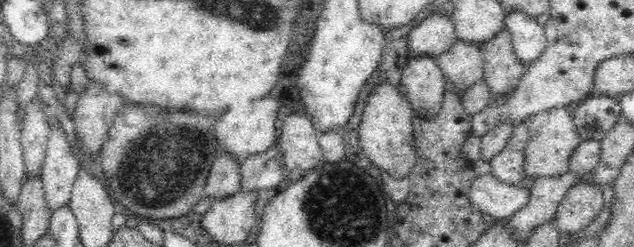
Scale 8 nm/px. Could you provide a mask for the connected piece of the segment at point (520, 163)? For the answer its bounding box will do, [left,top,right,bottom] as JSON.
[489,119,530,184]

